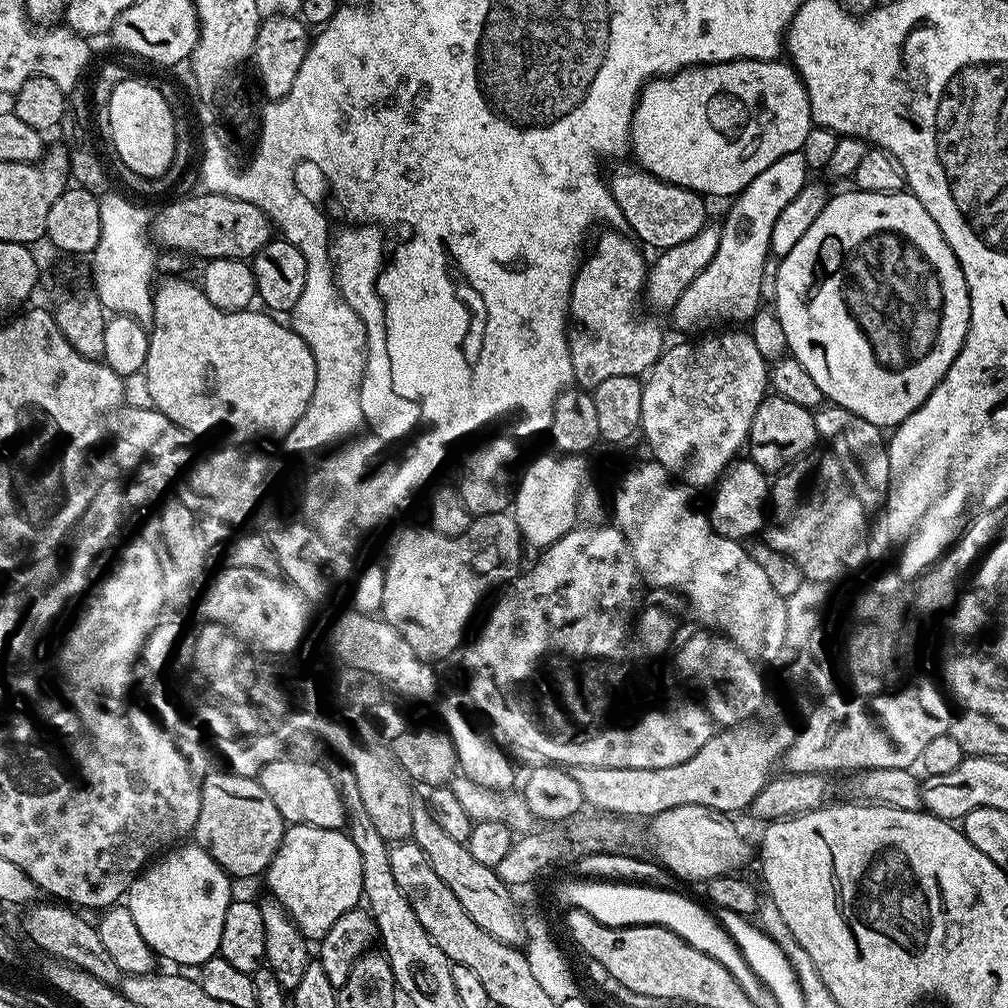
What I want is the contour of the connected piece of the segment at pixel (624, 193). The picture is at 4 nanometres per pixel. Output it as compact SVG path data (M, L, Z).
M630 163L629 164L618 164L615 166L611 174L608 174L608 192L612 201L612 198L615 204L618 206L623 218L626 220L627 224L631 229L629 231L645 246L650 246L656 248L655 251L663 251L670 246L678 246L681 242L687 242L689 238L694 238L694 234L698 234L703 230L703 228L709 227L710 220L708 220L708 208L706 205L705 197L701 196L698 192L692 192L688 188L683 188L682 186L674 186L670 182L665 180L657 180L656 177L649 174L644 168L639 165Z

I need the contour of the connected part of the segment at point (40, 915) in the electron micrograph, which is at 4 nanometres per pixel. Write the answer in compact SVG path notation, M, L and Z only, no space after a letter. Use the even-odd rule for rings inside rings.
M36 902L27 909L24 916L24 932L32 944L37 944L45 953L45 957L61 960L63 964L72 964L81 968L86 974L92 974L106 984L115 985L121 979L118 966L114 966L114 958L102 946L102 940L96 933L93 921L83 920L75 907L65 906L60 902Z

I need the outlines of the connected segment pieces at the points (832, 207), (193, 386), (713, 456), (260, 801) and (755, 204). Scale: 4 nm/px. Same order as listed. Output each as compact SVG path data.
M907 190L890 194L851 191L840 192L837 196L835 193L822 210L822 214L814 218L814 226L810 226L810 230L806 230L806 234L798 238L794 250L790 250L790 254L786 254L779 261L774 311L782 322L782 330L786 330L787 351L804 367L806 374L814 378L821 397L858 414L858 418L866 418L866 422L874 422L874 426L882 430L892 430L907 416L914 414L914 410L918 410L918 406L922 406L926 398L930 398L934 386L942 382L946 370L950 370L954 358L958 358L970 326L970 294L954 250L950 250L942 230L938 230L938 222L930 218L926 206L922 206L916 196Z
M164 278L161 284L157 283L154 288L152 301L154 302L154 314L152 315L152 326L148 334L148 353L146 354L146 362L144 363L144 371L142 373L142 381L148 387L148 396L151 407L157 408L162 414L166 414L166 418L170 418L170 422L174 422L178 426L182 426L182 430L191 432L193 437L208 436L211 432L225 432L229 436L231 443L236 446L247 445L247 440L268 440L271 436L283 438L298 422L298 418L302 418L302 414L306 410L306 406L310 402L310 394L314 394L314 386L316 385L316 367L314 366L314 354L310 350L310 346L306 346L306 342L302 342L294 329L287 323L279 324L275 315L269 314L267 311L252 312L253 310L245 310L243 312L227 312L221 308L216 308L214 302L210 302L210 298L206 298L204 289L192 284L188 278Z
M724 330L721 336L708 336L705 340L696 340L693 344L676 344L665 347L655 364L648 369L643 377L642 383L642 418L640 419L639 431L644 432L644 440L648 443L648 448L652 451L651 459L655 463L661 464L667 472L671 472L675 479L691 486L693 489L701 490L709 484L715 485L720 477L724 475L729 464L737 459L736 451L745 447L748 439L748 431L752 425L754 414L758 410L758 406L764 401L766 393L769 391L768 370L769 361L765 360L762 354L758 354L758 346L754 346L751 335L744 330Z
M212 770L202 782L202 802L194 843L206 850L206 854L210 854L210 858L214 858L214 862L218 862L229 877L267 873L284 837L285 827L286 822L282 814L278 814L278 806L270 802L270 794L262 790L259 779Z
M791 152L778 162L766 166L754 182L750 182L739 196L731 201L732 209L722 223L720 245L706 270L686 286L682 298L670 309L672 324L680 332L696 332L699 328L708 328L711 324L720 326L740 326L751 321L761 311L761 283L763 268L770 258L770 234L778 214L790 206L797 194L796 184L797 153Z

